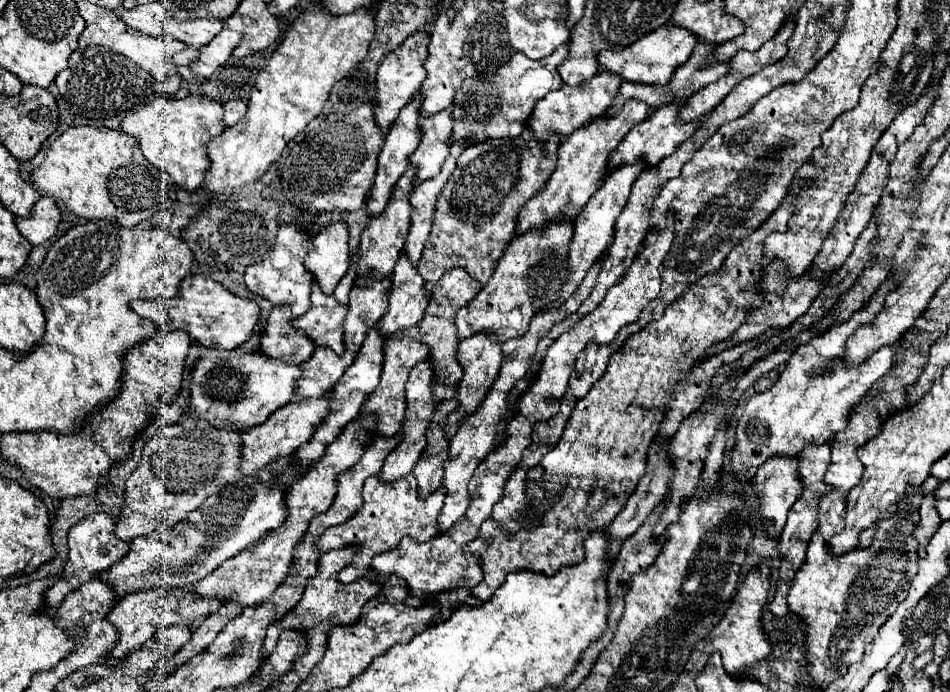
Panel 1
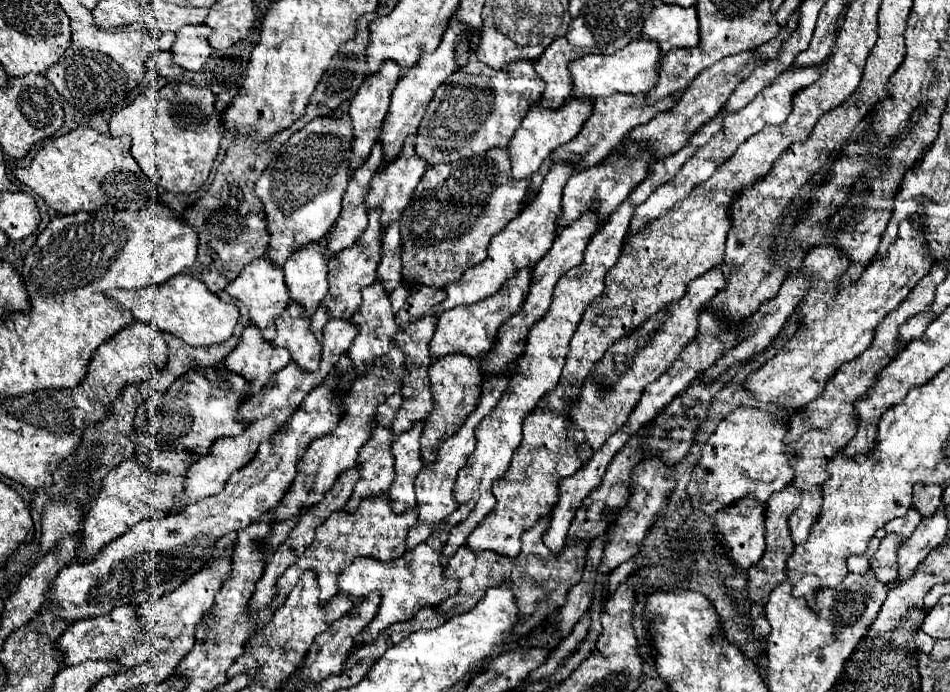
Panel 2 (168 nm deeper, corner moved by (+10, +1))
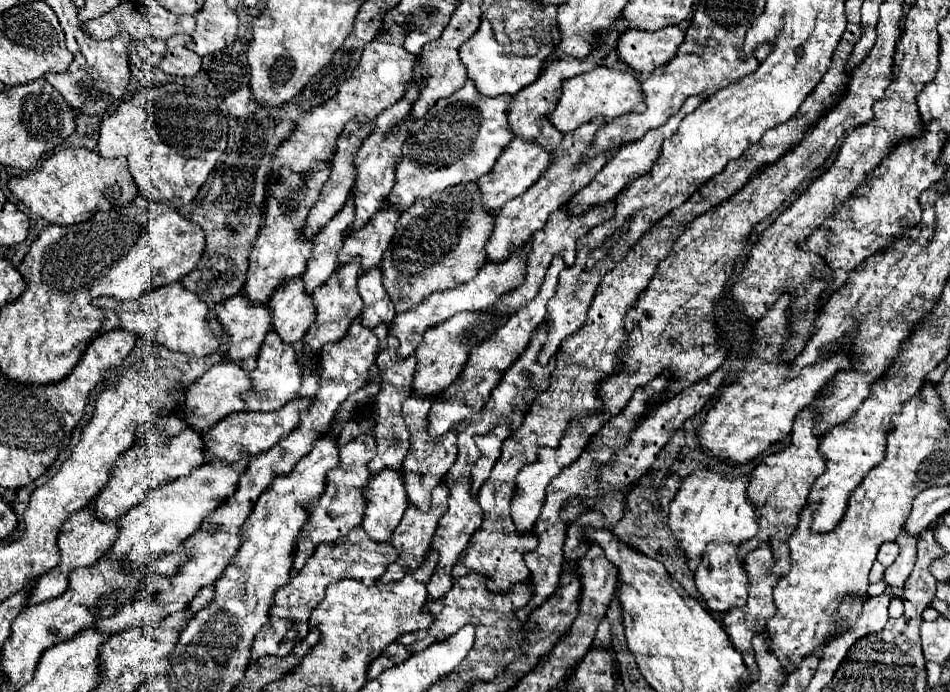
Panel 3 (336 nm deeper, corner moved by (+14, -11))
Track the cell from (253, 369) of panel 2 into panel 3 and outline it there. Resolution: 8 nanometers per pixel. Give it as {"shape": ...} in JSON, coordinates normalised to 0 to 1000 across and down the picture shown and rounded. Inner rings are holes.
{"shape":[[[233,520],[226,529],[222,529],[209,549],[205,549],[199,558],[199,564],[195,569],[193,601],[205,621],[222,618],[224,613],[228,613],[239,598],[256,595],[258,592],[258,581],[252,572],[260,569],[262,564],[266,564],[266,552],[262,546],[262,538],[258,532],[254,532],[249,523]]]}

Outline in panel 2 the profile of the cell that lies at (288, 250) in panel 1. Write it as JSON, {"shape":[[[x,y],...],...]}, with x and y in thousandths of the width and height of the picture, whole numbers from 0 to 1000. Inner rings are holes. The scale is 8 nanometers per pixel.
{"shape":[[[279,373],[268,376],[262,384],[256,387],[256,393],[252,396],[252,402],[247,402],[237,416],[237,422],[243,431],[247,431],[247,434],[252,434],[254,439],[260,442],[260,448],[262,448],[262,465],[275,477],[279,494],[287,494],[287,488],[289,488],[289,460],[304,439],[304,419],[302,419],[300,405],[298,405],[298,390],[294,384],[287,384],[287,379],[283,379]]]}

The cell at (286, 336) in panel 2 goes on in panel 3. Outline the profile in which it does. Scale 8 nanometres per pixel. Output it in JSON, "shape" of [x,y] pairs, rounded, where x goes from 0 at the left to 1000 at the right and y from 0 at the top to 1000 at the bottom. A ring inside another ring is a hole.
{"shape":[[[285,477],[275,500],[271,532],[264,538],[266,546],[266,566],[258,569],[258,592],[271,592],[271,595],[285,595],[300,587],[304,578],[308,578],[317,561],[319,552],[319,529],[313,523],[308,497],[298,494],[289,477]]]}

